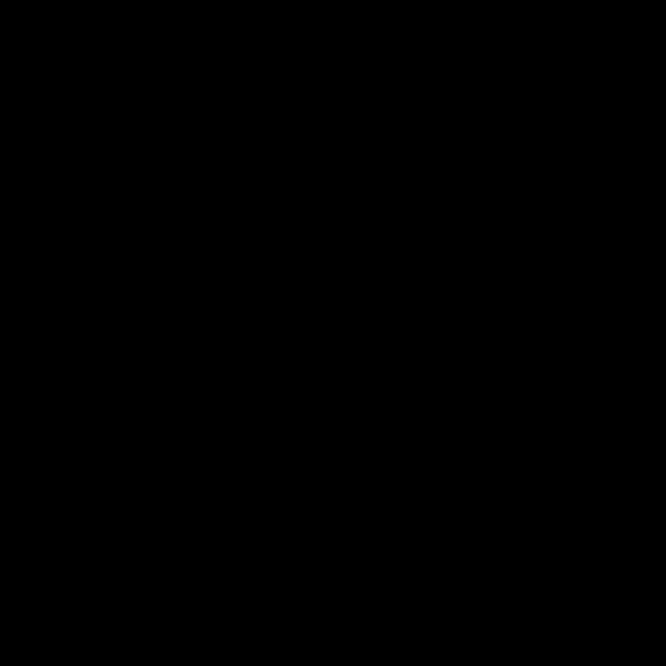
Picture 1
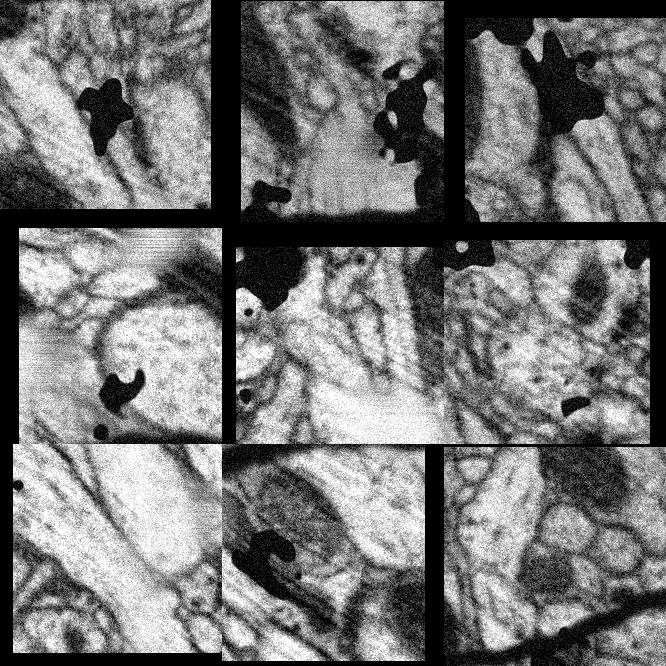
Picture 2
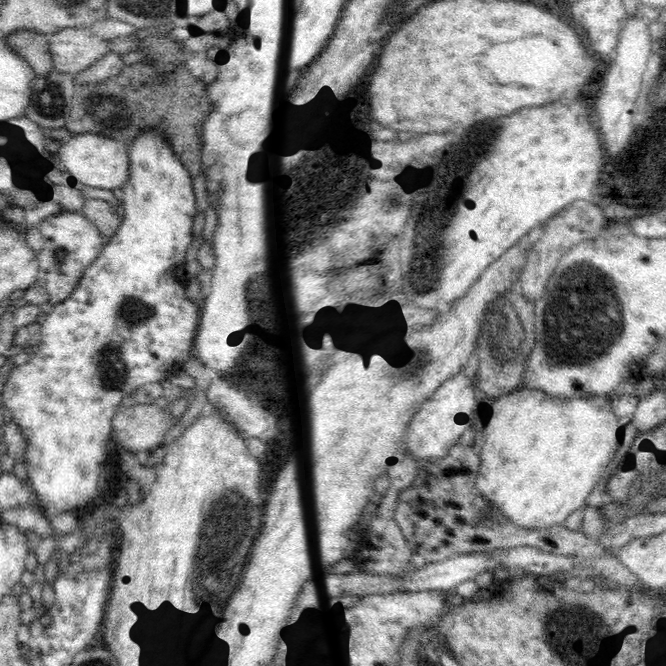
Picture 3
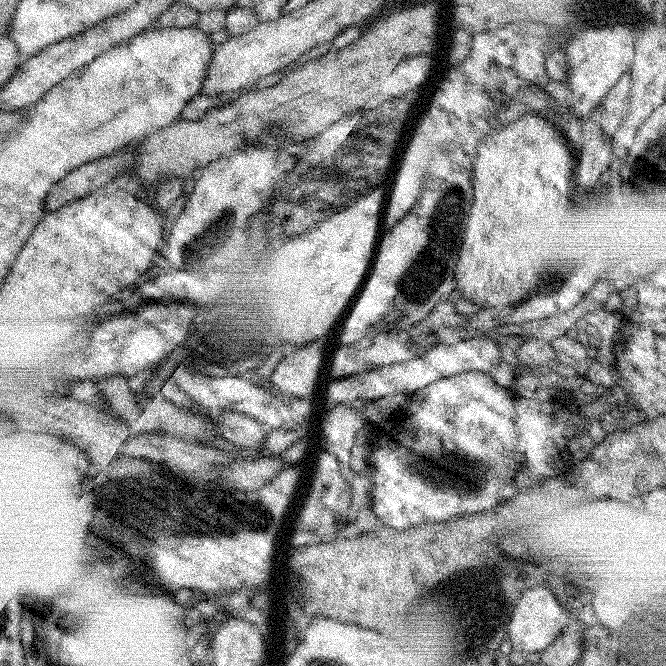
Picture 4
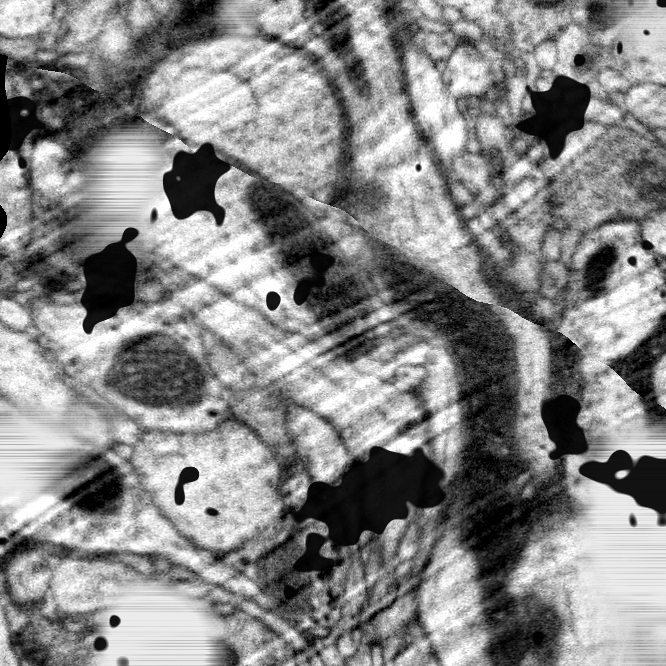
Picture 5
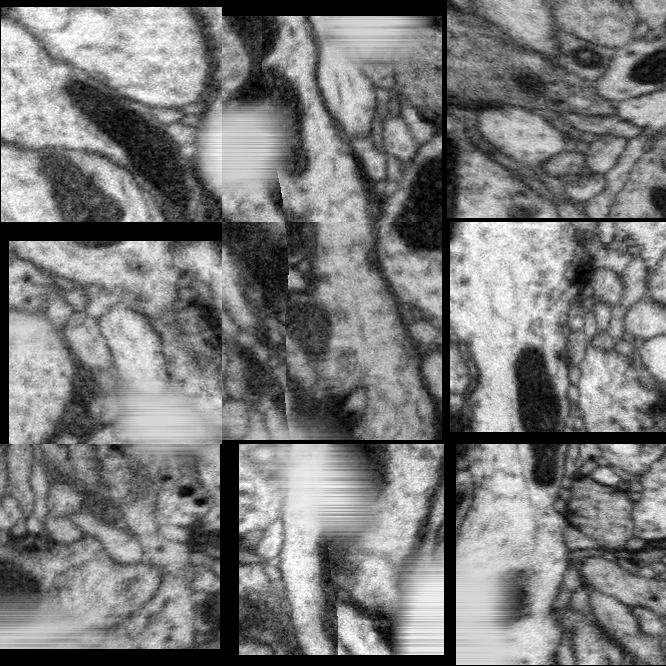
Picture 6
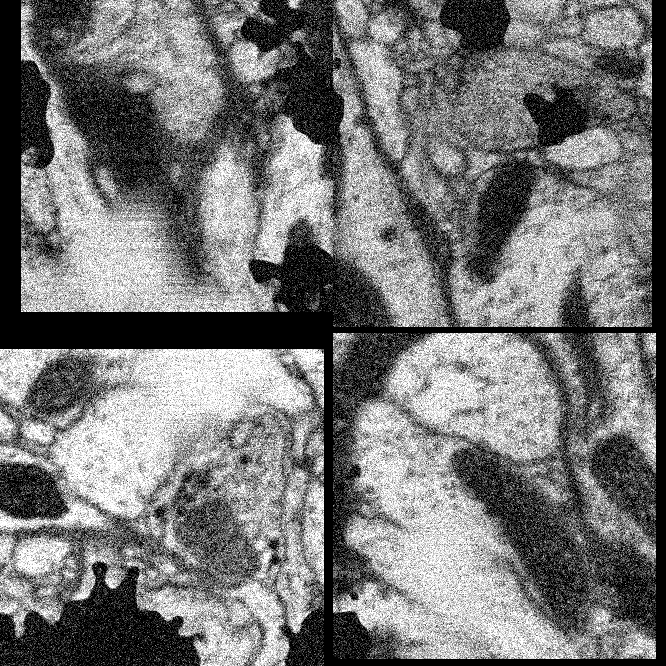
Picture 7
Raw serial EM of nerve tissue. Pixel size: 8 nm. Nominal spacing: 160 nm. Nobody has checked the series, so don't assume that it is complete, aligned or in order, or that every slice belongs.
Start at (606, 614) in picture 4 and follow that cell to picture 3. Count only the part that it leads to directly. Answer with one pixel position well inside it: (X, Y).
(73, 50)

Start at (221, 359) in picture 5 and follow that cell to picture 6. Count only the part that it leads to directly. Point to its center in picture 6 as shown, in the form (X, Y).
(82, 336)

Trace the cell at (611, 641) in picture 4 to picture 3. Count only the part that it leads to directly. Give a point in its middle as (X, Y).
(29, 44)

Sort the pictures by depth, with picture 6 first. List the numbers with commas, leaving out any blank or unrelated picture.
6, 7, 5, 3, 2, 4

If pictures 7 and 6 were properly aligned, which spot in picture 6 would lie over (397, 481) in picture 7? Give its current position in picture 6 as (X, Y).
(19, 125)

